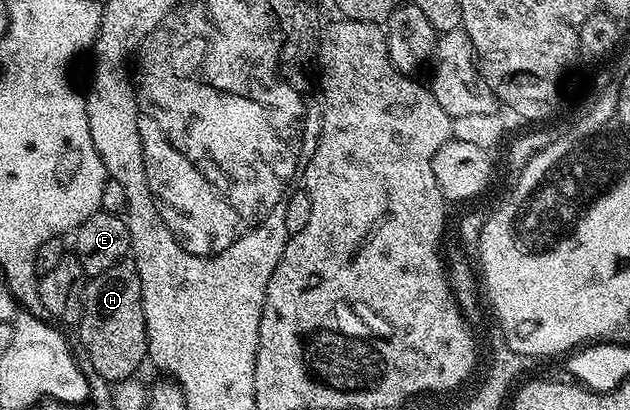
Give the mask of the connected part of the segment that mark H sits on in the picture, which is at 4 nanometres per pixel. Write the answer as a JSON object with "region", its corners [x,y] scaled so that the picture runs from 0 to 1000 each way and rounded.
{"region":[[[200,634],[170,654],[170,663],[146,671],[135,693],[132,732],[132,771],[125,788],[129,805],[129,844],[133,871],[151,888],[151,907],[175,932],[194,932],[198,922],[213,920],[224,890],[232,890],[237,841],[233,839],[233,800],[227,771],[227,732],[224,729],[224,685],[221,663],[210,637]]]}

